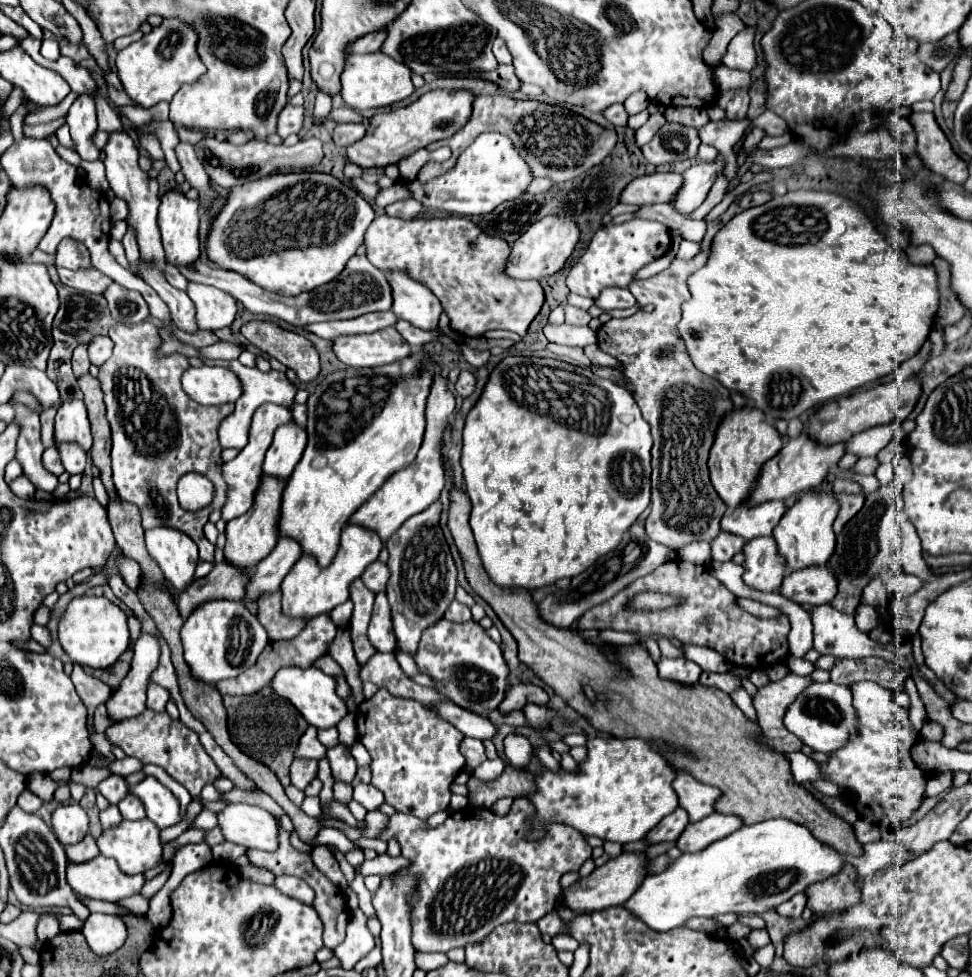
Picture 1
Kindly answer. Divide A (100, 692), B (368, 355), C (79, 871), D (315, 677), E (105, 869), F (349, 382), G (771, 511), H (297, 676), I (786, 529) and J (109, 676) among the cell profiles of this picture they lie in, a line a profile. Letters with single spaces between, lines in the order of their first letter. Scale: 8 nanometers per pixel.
A
B
C E
D H
F
G
I
J

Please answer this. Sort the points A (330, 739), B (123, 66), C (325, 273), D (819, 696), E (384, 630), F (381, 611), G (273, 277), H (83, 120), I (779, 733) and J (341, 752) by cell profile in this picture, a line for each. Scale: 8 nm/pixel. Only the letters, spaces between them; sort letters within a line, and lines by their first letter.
A
B
C G
D
E F
H
I
J

